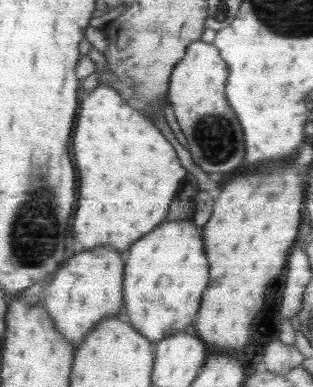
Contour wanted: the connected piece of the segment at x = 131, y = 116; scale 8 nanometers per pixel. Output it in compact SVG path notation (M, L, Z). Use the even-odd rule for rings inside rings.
M101 84L88 91L88 97L82 101L72 137L74 159L80 171L78 209L72 225L72 237L80 242L84 251L100 245L110 245L114 251L125 254L134 241L165 221L170 203L188 172L180 164L172 144L150 121L152 119L132 109L126 99L122 101L122 97L114 89Z

